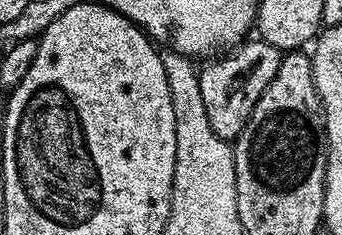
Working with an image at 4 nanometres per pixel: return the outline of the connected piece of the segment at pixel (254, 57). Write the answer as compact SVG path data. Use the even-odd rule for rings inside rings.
M250 37L230 48L229 51L211 58L210 63L198 72L200 94L204 96L204 110L208 112L208 125L216 133L216 137L227 141L237 139L238 134L248 125L248 117L252 117L252 109L256 109L256 101L276 77L276 69L280 69L283 52L268 45L261 37Z

